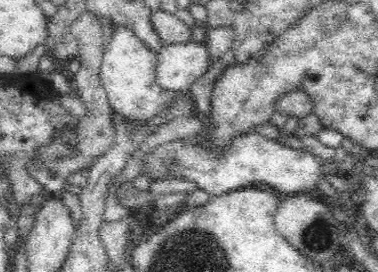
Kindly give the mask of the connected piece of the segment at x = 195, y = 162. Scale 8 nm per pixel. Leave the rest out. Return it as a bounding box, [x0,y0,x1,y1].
[143,134,339,199]

